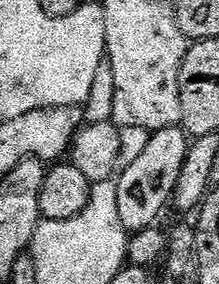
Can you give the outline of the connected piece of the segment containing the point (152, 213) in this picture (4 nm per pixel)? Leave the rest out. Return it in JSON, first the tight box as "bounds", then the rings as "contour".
{"bounds":[116,126,189,233],"contour":[[[179,126],[153,131],[149,134],[146,149],[142,149],[142,153],[138,153],[138,157],[134,157],[119,172],[116,183],[118,215],[125,231],[135,233],[159,220],[156,218],[163,213],[164,206],[169,206],[172,194],[176,192],[189,142],[189,136]]]}

